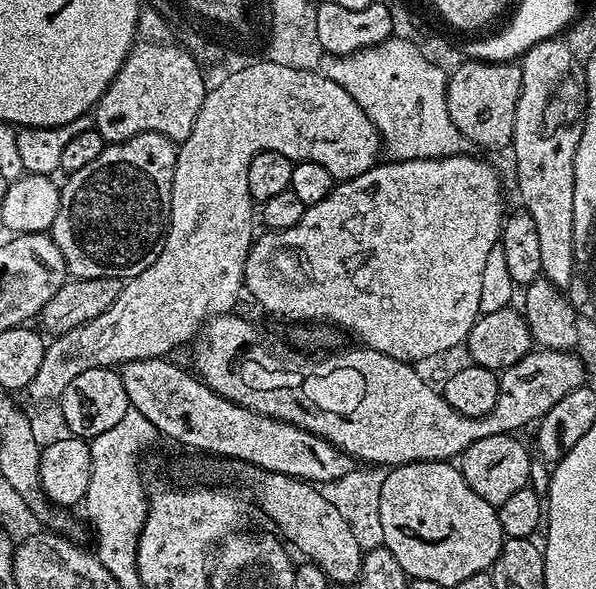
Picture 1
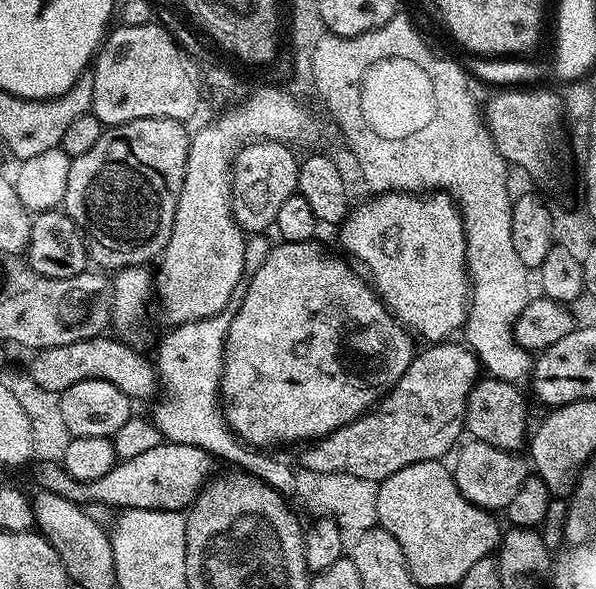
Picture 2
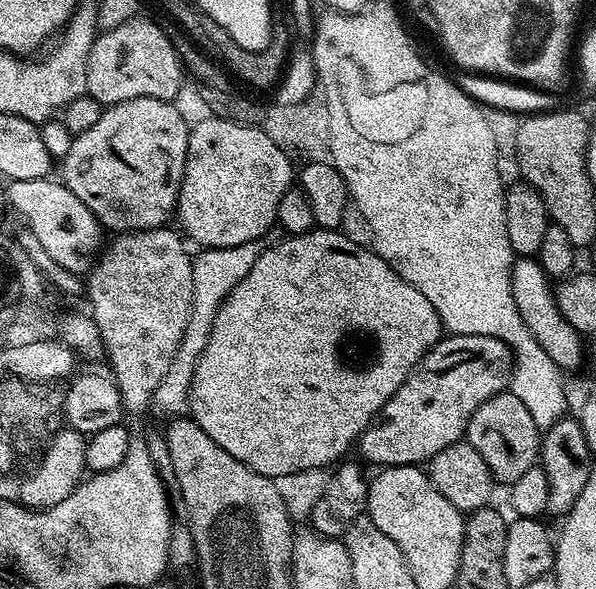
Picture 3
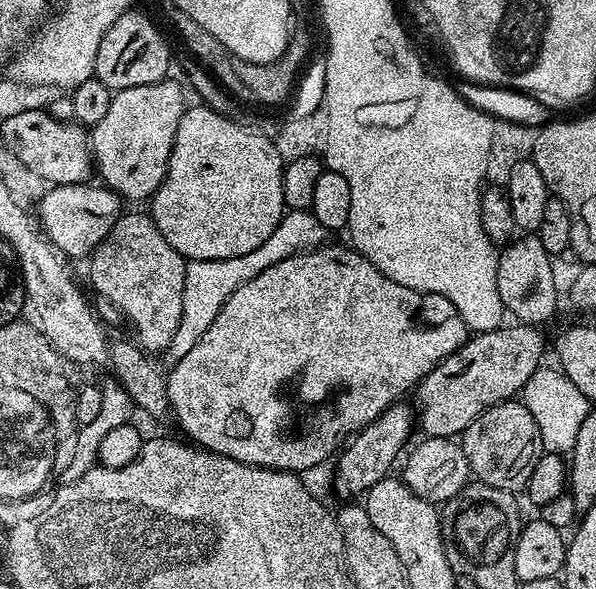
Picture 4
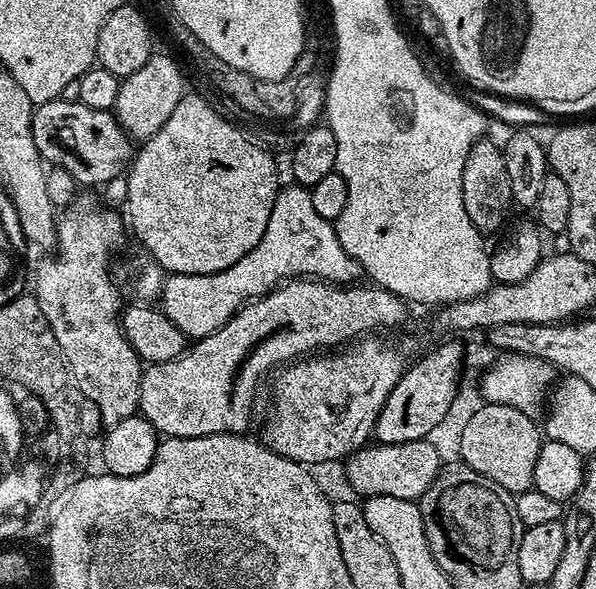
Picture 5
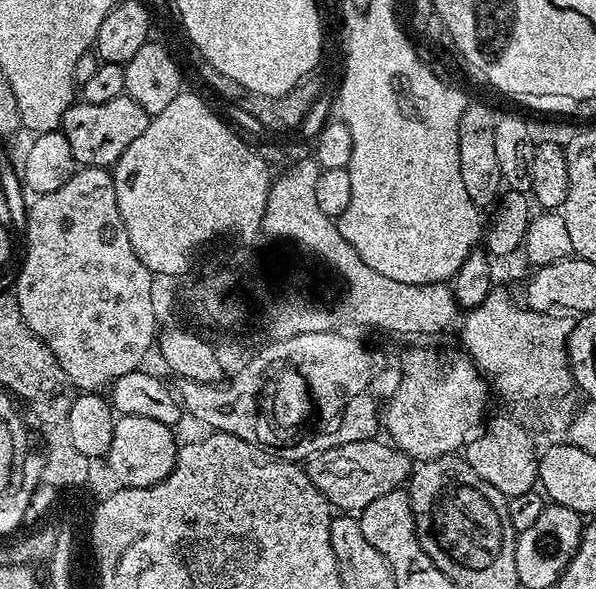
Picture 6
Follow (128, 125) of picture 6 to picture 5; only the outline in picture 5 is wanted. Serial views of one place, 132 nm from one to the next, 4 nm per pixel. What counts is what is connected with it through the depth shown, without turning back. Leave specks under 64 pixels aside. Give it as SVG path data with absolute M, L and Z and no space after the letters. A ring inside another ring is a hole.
M51 100L35 105L32 118L34 145L49 165L66 170L77 185L108 184L125 175L134 155L134 141L116 119L115 111L90 110L79 103Z

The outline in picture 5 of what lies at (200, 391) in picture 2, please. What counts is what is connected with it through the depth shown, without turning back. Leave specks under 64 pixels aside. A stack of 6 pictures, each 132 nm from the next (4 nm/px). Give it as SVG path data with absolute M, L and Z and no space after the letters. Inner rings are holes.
M295 182L289 185L276 193L270 222L266 222L266 234L262 234L258 246L254 246L246 258L238 258L234 266L218 274L178 274L165 279L158 304L184 336L197 341L217 332L245 304L268 295L273 288L290 280L315 278L351 286L361 279L358 262L354 262L354 258L342 250L342 242L338 242L336 224L314 211L309 189Z

